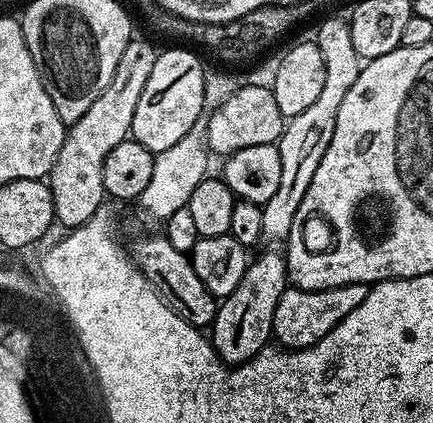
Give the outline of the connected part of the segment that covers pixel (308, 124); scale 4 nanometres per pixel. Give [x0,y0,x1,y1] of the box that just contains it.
[261,20,362,246]

